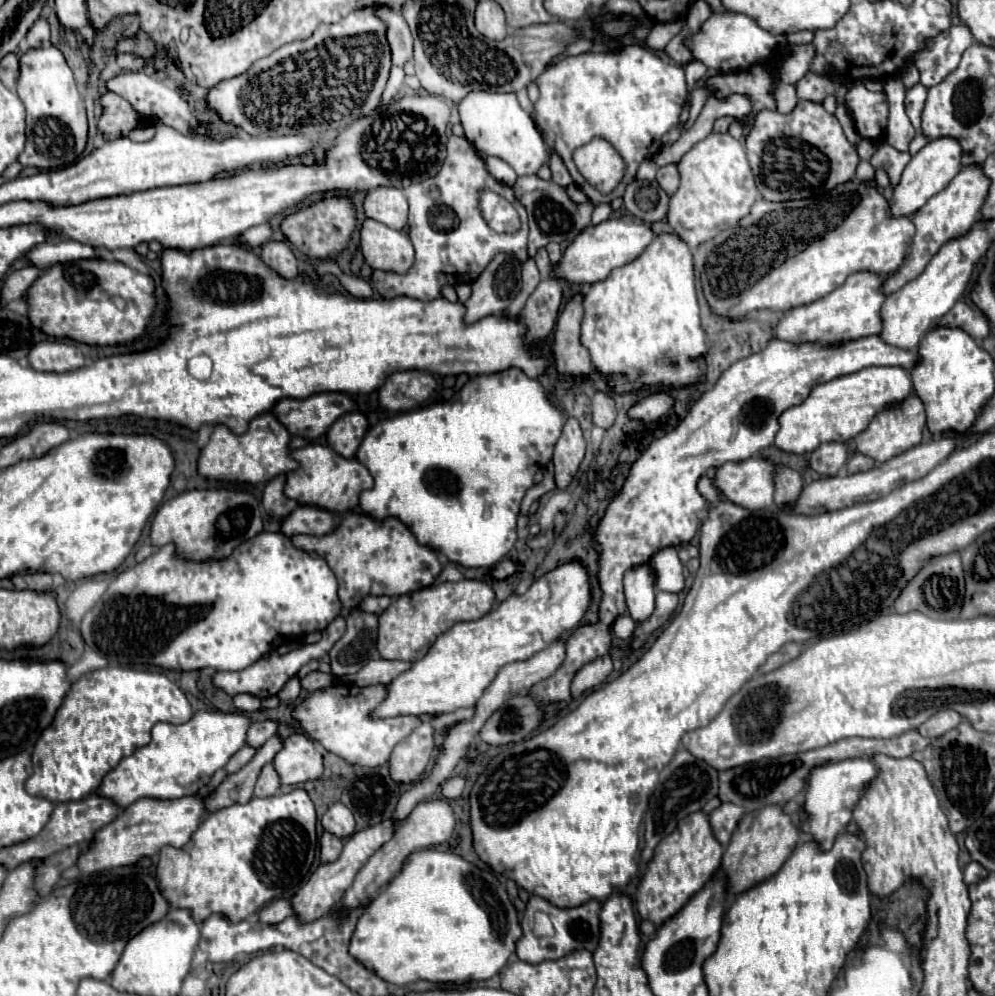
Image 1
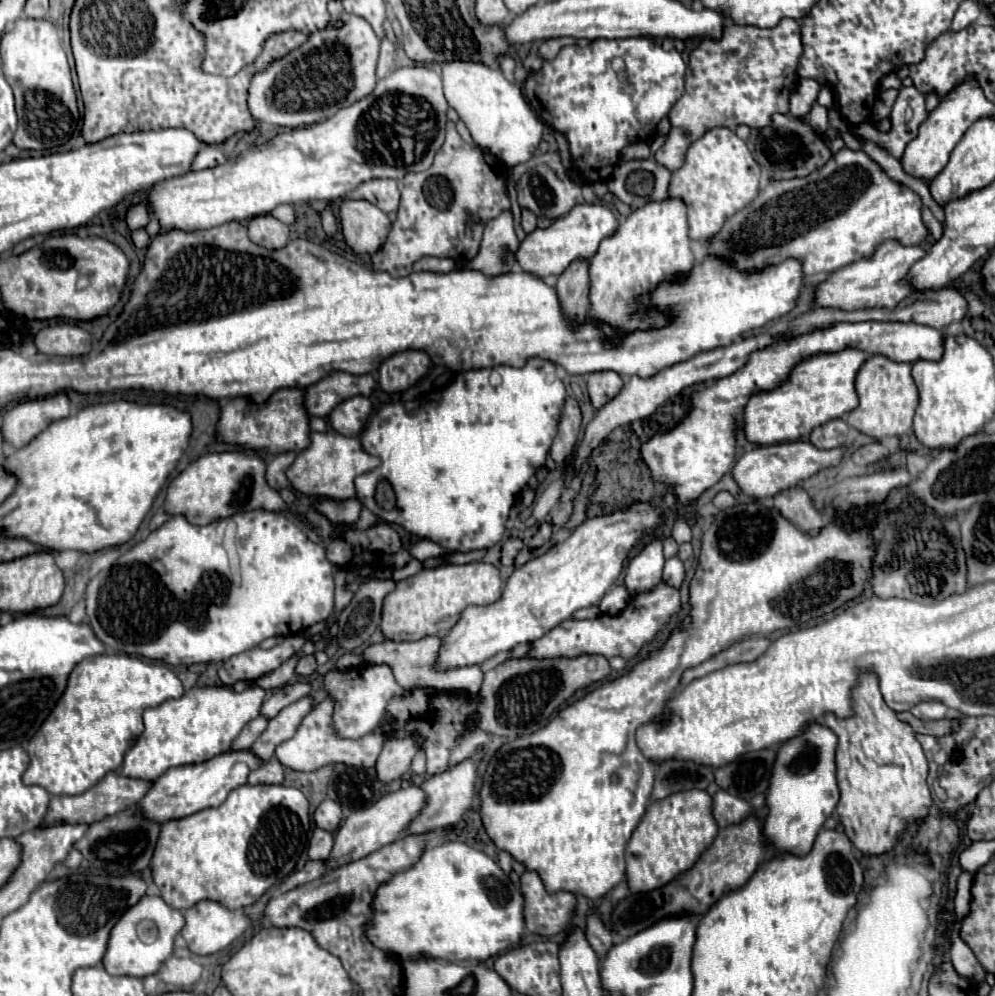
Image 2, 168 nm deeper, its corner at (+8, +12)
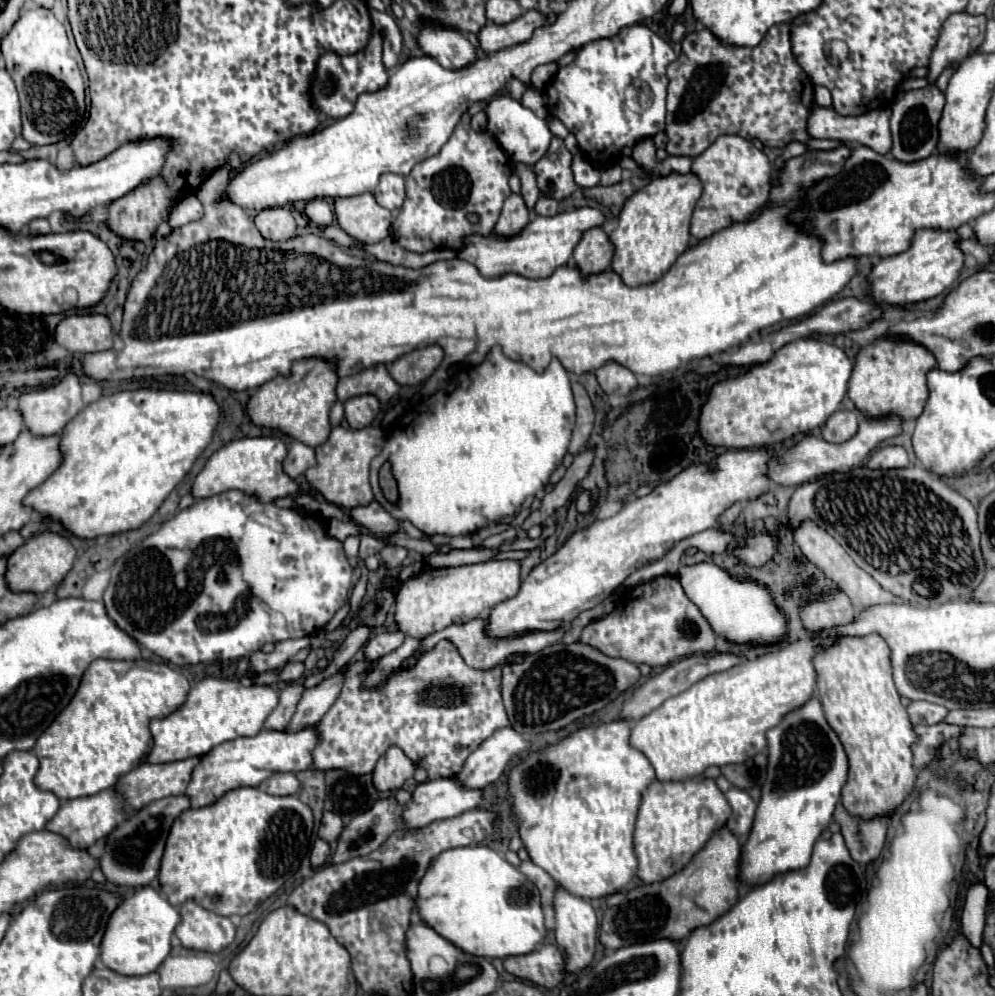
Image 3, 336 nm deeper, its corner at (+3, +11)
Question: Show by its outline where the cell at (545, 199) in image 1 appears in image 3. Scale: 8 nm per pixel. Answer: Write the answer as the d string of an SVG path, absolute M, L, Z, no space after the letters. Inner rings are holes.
M554 136L548 148L548 154L538 164L534 164L540 192L556 200L568 198L576 190L570 164L572 164L572 154L564 146L564 140Z

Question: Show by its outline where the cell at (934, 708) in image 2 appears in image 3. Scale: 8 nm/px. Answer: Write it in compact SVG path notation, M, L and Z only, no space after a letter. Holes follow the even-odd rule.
M910 702L908 704L908 716L912 724L938 724L946 718L948 710L940 704L932 702Z

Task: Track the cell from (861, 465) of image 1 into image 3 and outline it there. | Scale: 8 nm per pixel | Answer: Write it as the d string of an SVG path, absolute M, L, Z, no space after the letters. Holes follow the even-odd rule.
M884 446L870 456L868 466L870 468L906 468L910 466L910 460L902 446Z

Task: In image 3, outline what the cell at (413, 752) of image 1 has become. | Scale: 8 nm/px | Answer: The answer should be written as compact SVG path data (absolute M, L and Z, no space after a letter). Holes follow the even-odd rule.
M392 746L376 764L374 772L372 772L372 782L376 786L376 790L380 792L396 792L398 788L402 788L402 784L412 778L414 774L414 762L410 762L410 758L406 758L406 754L402 754L402 750L398 750L396 746Z

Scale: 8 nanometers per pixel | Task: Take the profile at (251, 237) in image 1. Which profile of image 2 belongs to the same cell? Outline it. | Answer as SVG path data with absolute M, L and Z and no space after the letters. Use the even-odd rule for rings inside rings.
M279 205L279 207L273 209L269 215L273 215L275 219L279 219L279 221L283 221L283 223L287 223L287 225L293 223L293 219L295 219L291 205Z

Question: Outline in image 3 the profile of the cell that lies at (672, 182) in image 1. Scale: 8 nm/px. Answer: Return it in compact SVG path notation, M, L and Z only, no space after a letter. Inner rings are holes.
M776 24L754 48L724 46L708 28L698 28L684 36L680 56L668 66L668 114L666 152L672 156L698 156L722 134L738 134L746 140L760 140L764 146L784 148L792 140L806 142L806 122L814 106L814 84L792 54L790 26Z

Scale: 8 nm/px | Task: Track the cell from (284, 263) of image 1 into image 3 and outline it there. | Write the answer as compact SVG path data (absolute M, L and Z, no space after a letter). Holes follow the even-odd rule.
M290 206L266 208L254 218L256 228L268 240L290 240L296 236L296 220L290 212Z

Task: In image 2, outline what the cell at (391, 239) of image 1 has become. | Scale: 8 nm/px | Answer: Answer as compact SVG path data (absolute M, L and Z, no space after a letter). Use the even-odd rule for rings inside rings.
M369 201L341 203L341 229L355 253L375 253L391 231L391 219Z

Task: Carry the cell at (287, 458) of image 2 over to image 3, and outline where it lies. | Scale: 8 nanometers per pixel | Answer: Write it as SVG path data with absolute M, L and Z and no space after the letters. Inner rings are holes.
M292 442L290 454L286 456L286 474L292 478L304 474L308 468L316 466L316 452L312 446L306 446L302 442Z

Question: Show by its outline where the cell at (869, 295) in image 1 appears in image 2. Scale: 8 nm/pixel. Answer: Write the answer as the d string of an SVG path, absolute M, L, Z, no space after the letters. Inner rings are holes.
M883 241L877 245L871 257L863 257L853 261L837 271L833 271L825 281L815 287L813 307L833 307L843 311L859 311L859 309L893 309L901 299L911 295L909 285L901 285L899 281L905 277L909 267L921 259L925 251L919 245L903 247L897 241Z

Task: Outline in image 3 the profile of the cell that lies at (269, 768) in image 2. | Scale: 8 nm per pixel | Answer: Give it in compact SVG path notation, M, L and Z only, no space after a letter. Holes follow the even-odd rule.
M274 774L260 788L272 796L292 796L300 790L300 782L294 774Z

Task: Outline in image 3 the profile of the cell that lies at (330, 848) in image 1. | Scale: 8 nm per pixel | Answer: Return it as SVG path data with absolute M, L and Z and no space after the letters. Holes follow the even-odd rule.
M316 840L314 848L312 848L312 854L310 854L310 864L312 864L312 868L316 870L316 868L324 866L324 864L328 862L328 858L330 858L330 846L328 846L328 842Z

